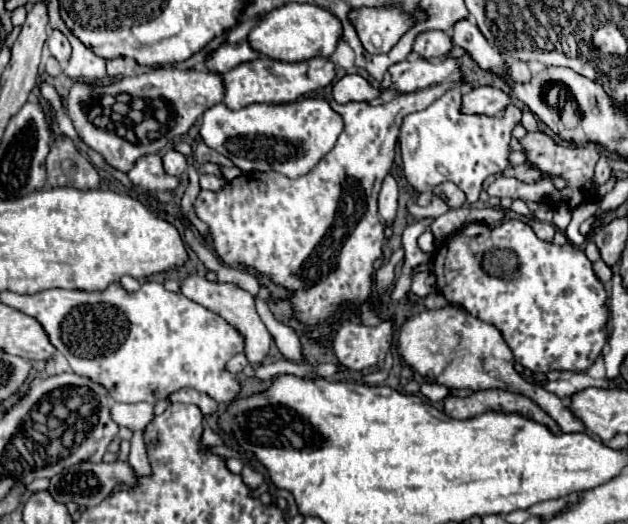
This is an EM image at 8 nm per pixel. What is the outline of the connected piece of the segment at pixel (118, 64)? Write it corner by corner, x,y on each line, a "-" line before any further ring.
115,57
115,59
109,59
107,61
107,73
109,75
121,75
121,73
125,73
133,67
134,63
138,66
137,62
132,58

